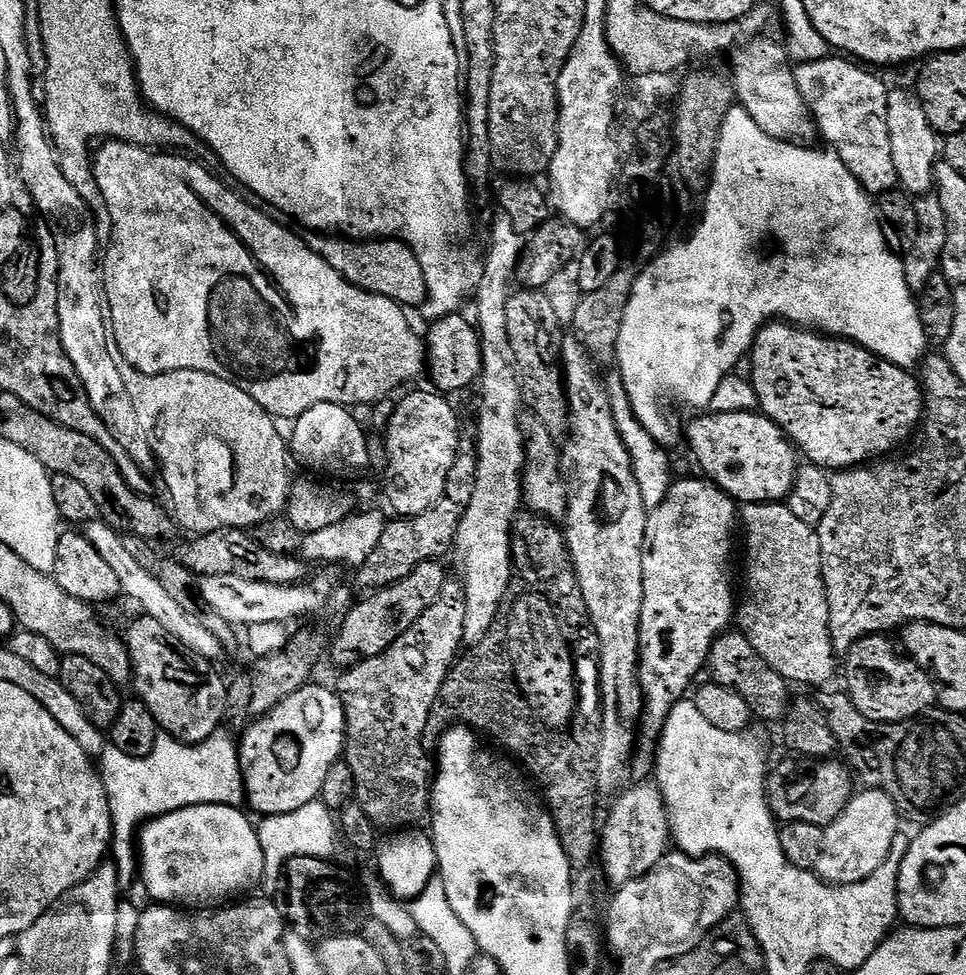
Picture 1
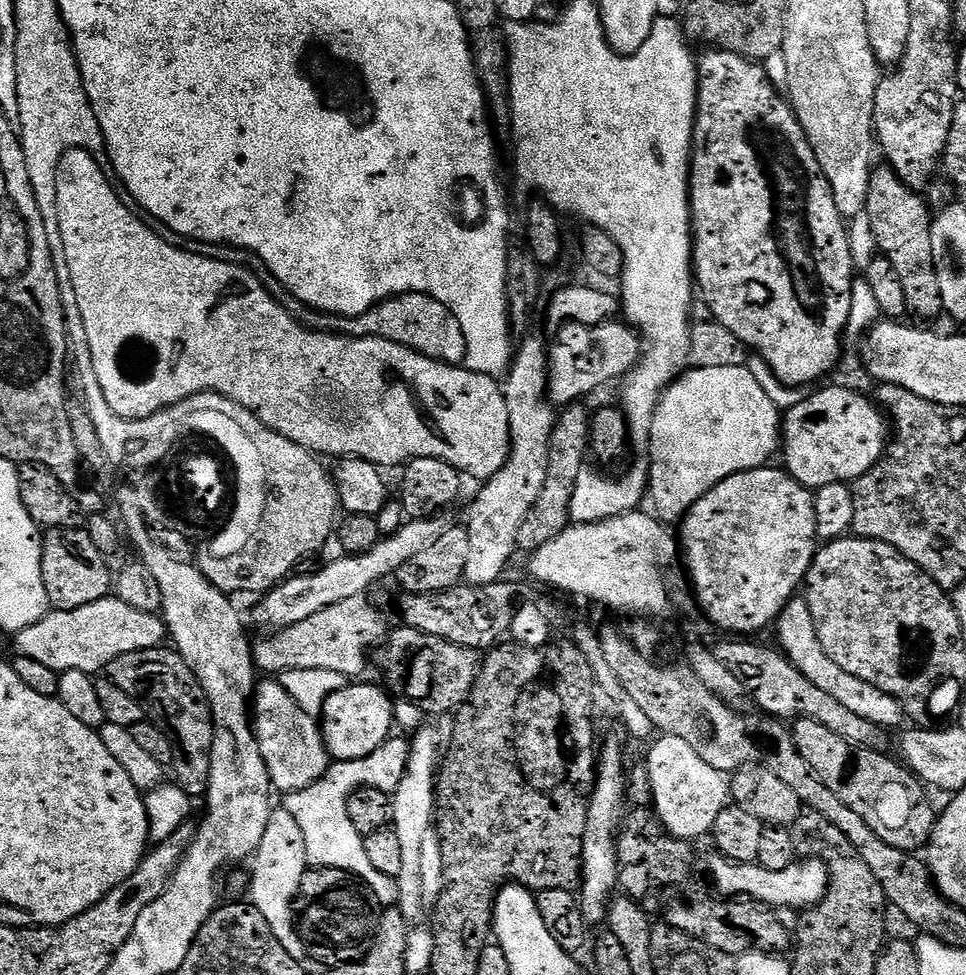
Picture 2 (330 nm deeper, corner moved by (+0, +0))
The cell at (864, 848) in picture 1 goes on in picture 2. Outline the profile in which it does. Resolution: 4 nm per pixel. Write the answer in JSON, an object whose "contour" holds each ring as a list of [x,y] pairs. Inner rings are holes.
{"contour":[[[712,854],[708,860],[708,872],[707,875],[717,893],[728,898],[757,900],[760,904],[773,910],[781,910],[780,908],[807,910],[813,908],[828,889],[826,866],[821,860],[811,858],[804,858],[797,863],[786,866],[786,870],[766,870],[761,864],[739,864],[733,860],[727,860],[725,856]]]}

